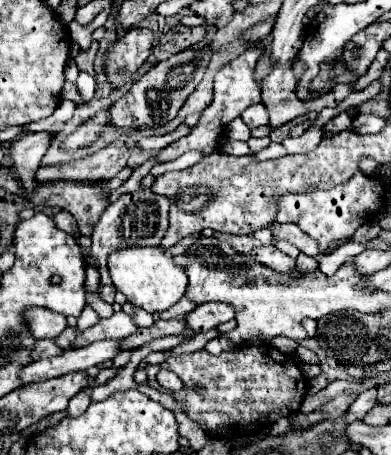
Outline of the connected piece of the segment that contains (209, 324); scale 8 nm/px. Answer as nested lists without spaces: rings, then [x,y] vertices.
[[[208,302],[196,306],[190,314],[186,314],[186,326],[192,328],[194,332],[206,332],[232,318],[234,318],[234,310],[230,308],[230,304]]]

